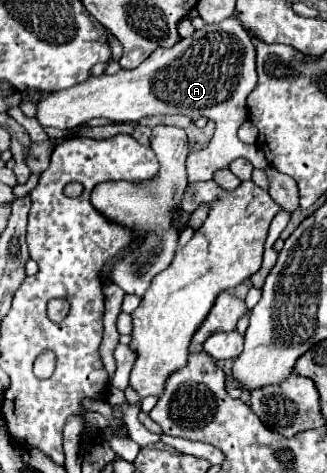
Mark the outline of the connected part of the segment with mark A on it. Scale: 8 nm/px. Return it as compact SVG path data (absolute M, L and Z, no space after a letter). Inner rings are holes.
M236 17L206 25L192 37L180 39L170 49L156 49L132 71L90 77L64 91L50 93L38 103L36 119L42 127L74 129L94 117L110 121L140 121L148 115L204 115L216 121L216 137L208 149L190 153L188 181L212 181L218 169L228 169L238 157L248 159L256 169L268 169L264 153L256 145L244 145L236 131L248 119L246 97L256 89L256 47Z

